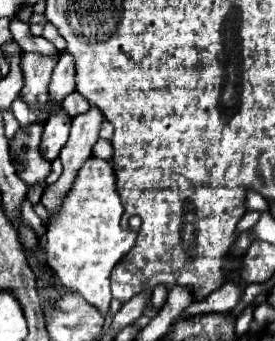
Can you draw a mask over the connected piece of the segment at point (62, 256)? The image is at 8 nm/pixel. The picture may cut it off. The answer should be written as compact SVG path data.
M91 156L79 168L71 190L67 192L59 210L51 216L49 226L47 226L47 244L45 244L47 264L51 266L51 270L57 272L59 280L69 290L77 290L87 302L91 302L105 316L107 316L109 302L111 302L111 290L109 290L111 270L133 248L135 238L137 238L137 234L131 232L129 228L127 230L121 228L121 224L119 224L121 214L123 214L123 206L121 206L121 200L119 200L119 194L117 194L117 188L115 188L113 168L107 164L107 161L97 158L97 156Z

